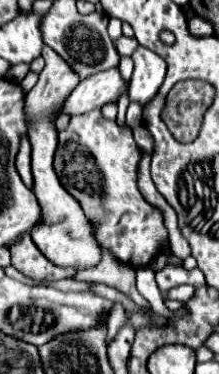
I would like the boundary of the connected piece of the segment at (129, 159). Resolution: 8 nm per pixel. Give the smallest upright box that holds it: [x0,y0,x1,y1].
[55,111,167,269]

